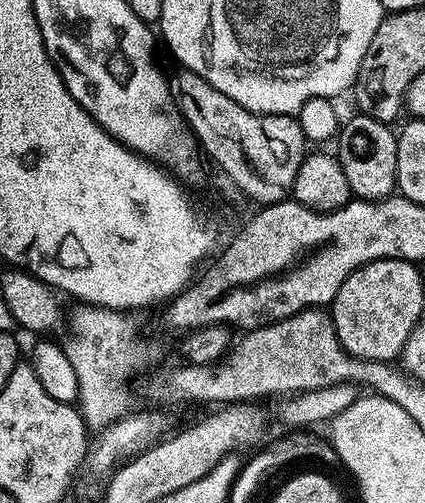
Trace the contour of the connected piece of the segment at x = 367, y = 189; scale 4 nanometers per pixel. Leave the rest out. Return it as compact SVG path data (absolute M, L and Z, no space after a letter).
M355 114L343 121L338 132L340 152L338 159L346 182L350 182L353 197L362 200L382 200L397 191L396 167L398 166L397 133L389 125L375 120L373 116Z

